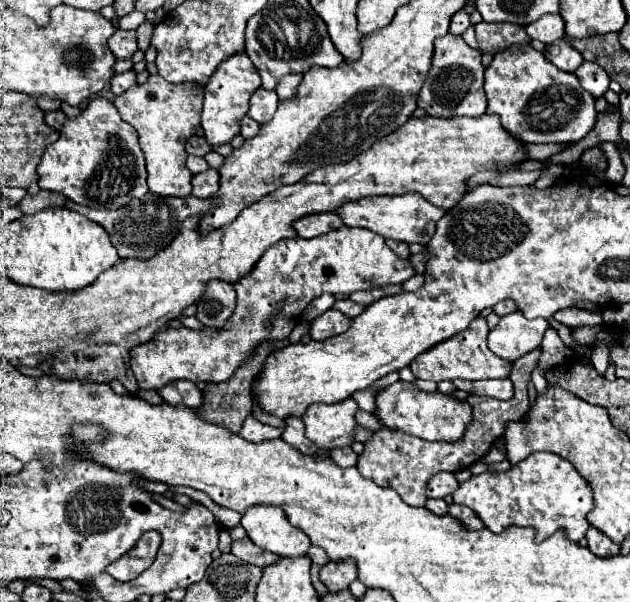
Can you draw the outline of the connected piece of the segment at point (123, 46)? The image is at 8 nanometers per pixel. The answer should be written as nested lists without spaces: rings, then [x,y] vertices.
[[[118,29],[110,41],[108,41],[110,51],[114,53],[116,59],[130,59],[136,53],[136,31],[122,31]]]

